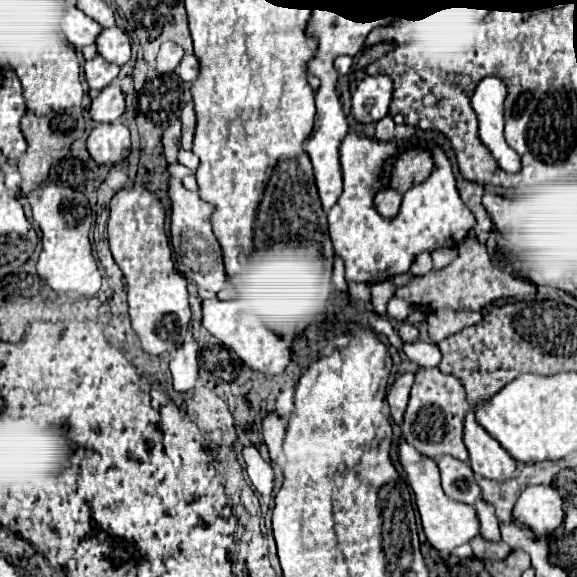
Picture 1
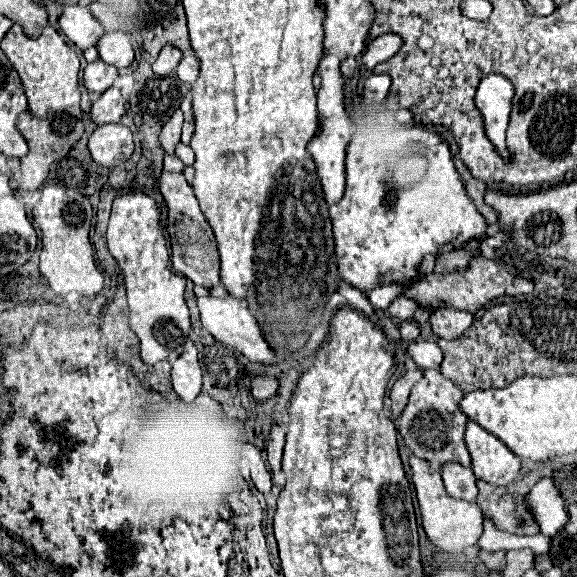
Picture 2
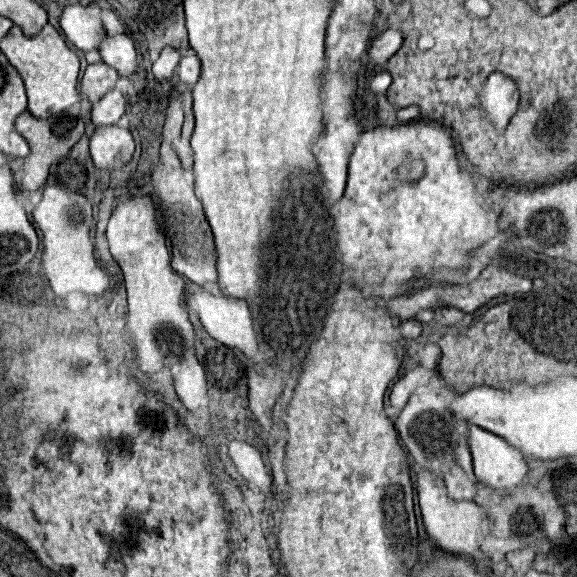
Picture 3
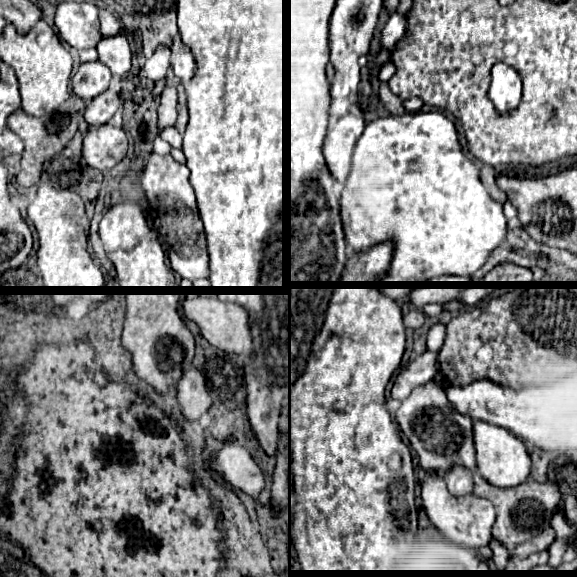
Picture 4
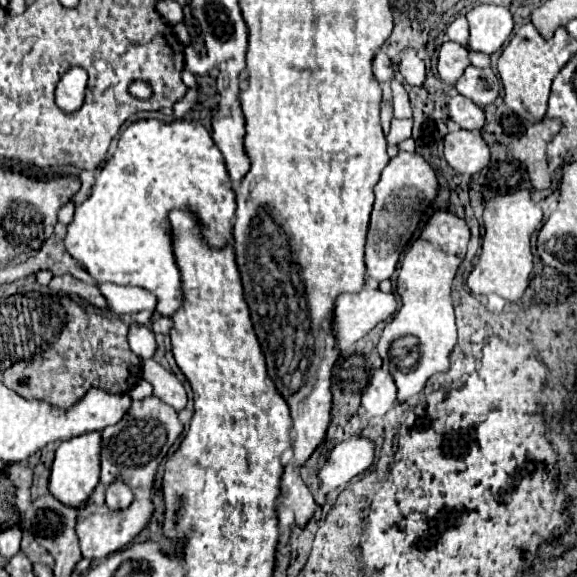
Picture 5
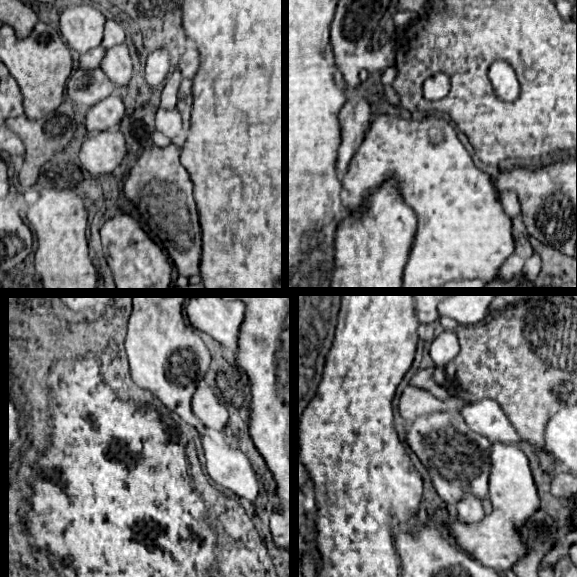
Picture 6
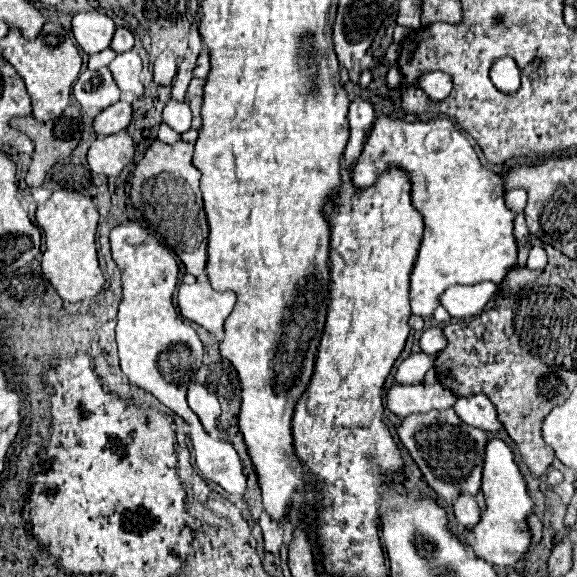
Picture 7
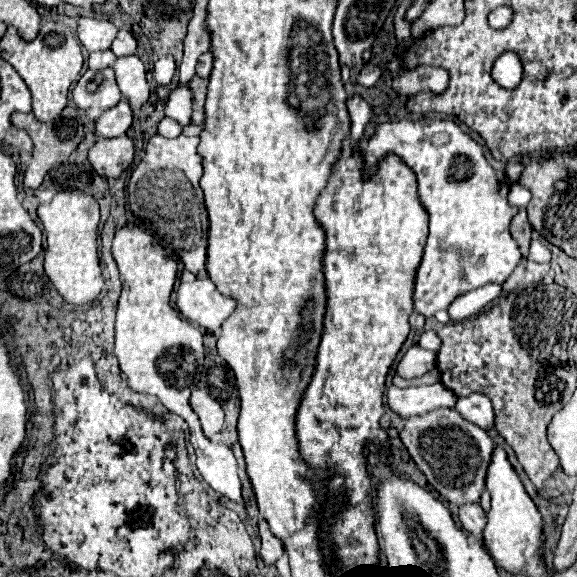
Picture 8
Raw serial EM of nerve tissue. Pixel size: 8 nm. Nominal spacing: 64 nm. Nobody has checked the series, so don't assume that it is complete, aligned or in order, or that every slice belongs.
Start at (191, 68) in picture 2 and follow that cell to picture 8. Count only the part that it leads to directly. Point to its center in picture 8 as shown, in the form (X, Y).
(206, 63)

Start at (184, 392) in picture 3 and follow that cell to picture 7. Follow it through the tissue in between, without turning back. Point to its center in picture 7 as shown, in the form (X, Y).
(207, 408)

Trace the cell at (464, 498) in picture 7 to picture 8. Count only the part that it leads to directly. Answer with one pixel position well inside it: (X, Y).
(474, 520)

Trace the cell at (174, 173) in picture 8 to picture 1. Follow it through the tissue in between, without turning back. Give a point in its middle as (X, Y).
(197, 253)

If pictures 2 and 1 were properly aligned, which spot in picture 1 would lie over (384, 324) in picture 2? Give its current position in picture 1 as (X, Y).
(384, 324)

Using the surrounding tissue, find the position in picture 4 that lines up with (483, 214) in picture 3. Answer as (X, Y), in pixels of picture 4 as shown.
(485, 206)

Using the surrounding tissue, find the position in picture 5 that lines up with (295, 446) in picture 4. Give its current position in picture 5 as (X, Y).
(283, 454)

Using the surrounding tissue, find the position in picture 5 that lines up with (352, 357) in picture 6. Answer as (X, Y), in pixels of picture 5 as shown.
(234, 350)

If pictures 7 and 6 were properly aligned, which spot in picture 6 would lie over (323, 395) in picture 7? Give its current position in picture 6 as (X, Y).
(333, 402)

